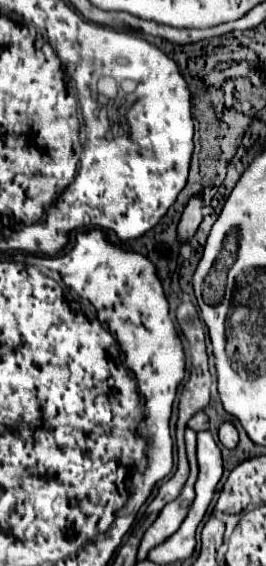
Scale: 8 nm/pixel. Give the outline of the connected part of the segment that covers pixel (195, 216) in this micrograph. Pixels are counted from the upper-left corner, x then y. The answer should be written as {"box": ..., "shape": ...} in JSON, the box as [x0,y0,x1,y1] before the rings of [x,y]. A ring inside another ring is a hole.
{"box":[177,193,203,241],"shape":[[[197,193],[197,195],[193,195],[189,199],[189,203],[187,203],[185,211],[183,211],[183,217],[179,221],[179,229],[177,229],[179,239],[187,241],[195,233],[195,229],[199,227],[201,219],[203,219],[203,195]]]}

